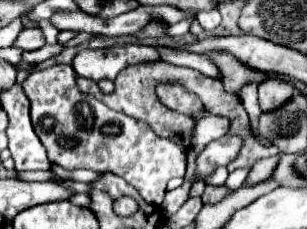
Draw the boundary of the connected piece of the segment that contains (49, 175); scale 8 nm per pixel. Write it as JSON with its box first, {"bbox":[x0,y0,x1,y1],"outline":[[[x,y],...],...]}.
{"bbox":[18,169,62,181],"outline":[[[48,169],[48,171],[28,171],[28,173],[18,173],[18,177],[20,177],[20,179],[26,179],[26,181],[52,181],[52,179],[62,181],[62,177],[58,177],[52,169]]]}

